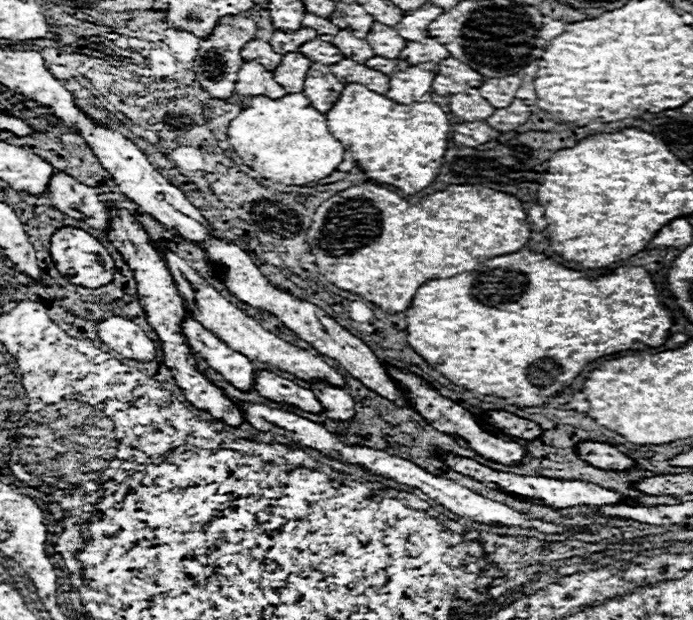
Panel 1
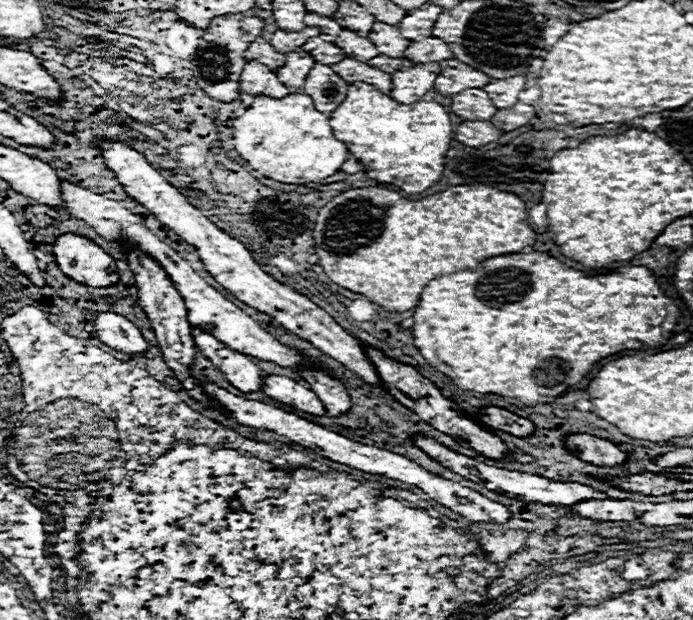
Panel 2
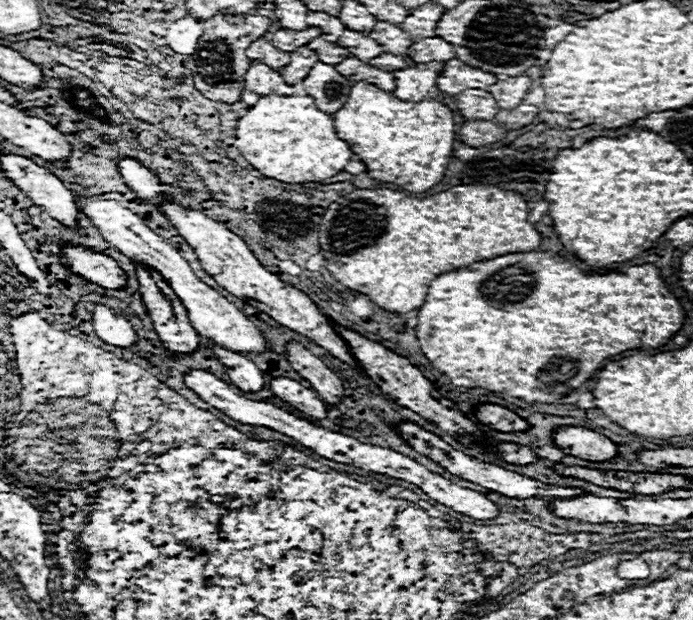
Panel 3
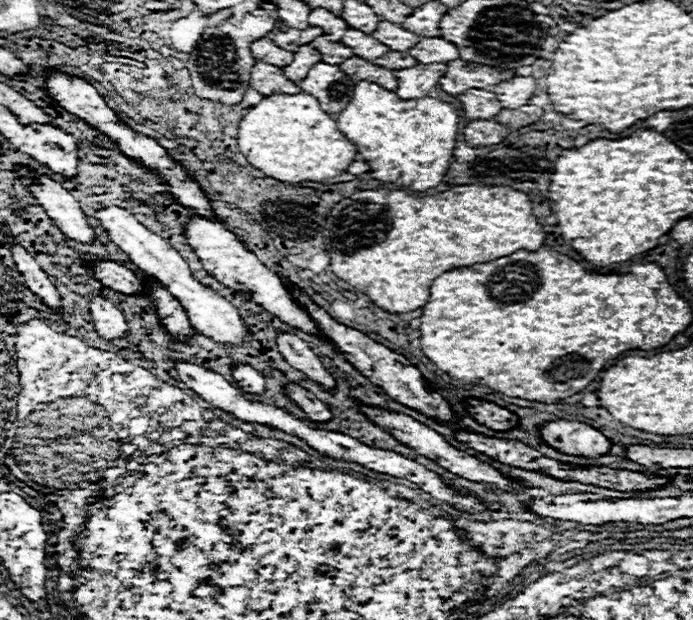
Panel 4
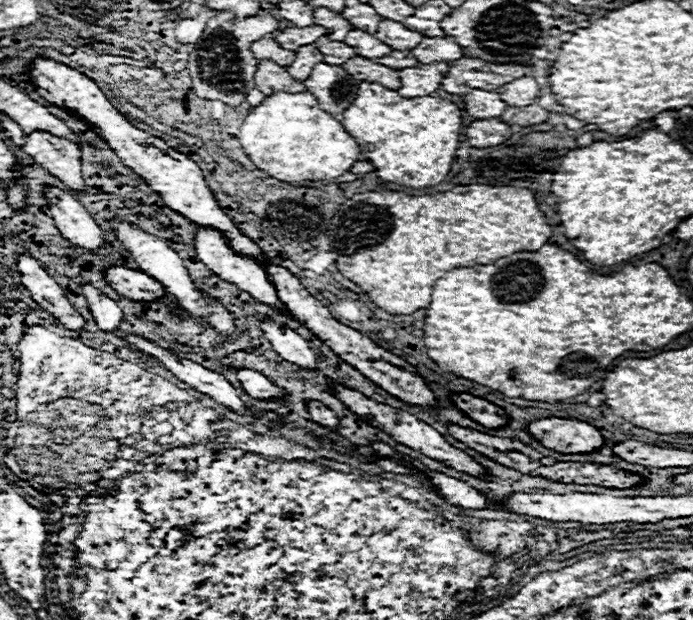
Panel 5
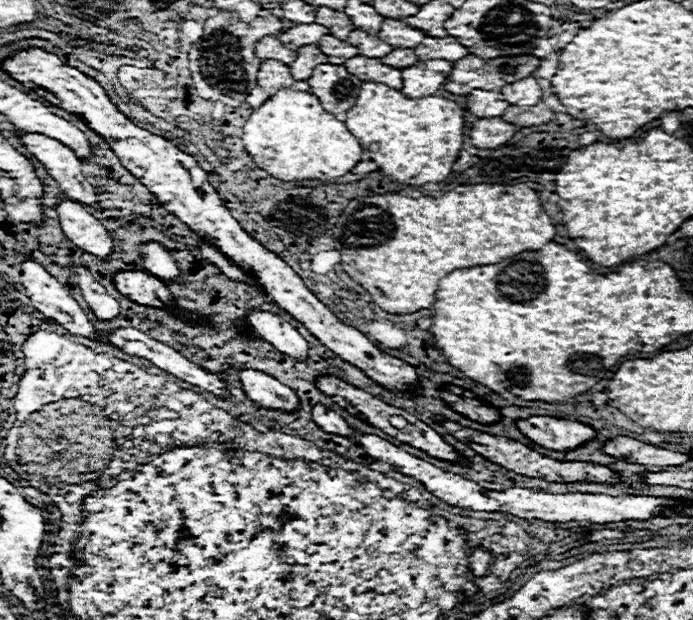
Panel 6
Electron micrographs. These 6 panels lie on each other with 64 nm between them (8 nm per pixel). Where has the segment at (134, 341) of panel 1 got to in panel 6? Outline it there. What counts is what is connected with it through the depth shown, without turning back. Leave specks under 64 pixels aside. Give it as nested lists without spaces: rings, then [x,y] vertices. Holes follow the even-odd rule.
[[[80,266],[76,274],[78,274],[78,286],[82,290],[82,296],[90,304],[90,310],[96,314],[96,318],[102,322],[114,320],[120,314],[118,302],[90,276],[86,268]]]

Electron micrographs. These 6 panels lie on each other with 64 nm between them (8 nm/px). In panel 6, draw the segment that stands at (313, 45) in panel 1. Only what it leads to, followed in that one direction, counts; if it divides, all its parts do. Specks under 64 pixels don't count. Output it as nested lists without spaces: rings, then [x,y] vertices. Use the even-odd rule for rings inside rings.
[[[326,34],[326,36],[318,42],[318,48],[320,48],[332,62],[336,62],[336,64],[340,64],[340,62],[344,62],[344,60],[348,60],[348,58],[358,56],[358,48],[354,48],[352,44],[346,44],[346,42],[338,40],[338,38],[332,38],[330,34]]]

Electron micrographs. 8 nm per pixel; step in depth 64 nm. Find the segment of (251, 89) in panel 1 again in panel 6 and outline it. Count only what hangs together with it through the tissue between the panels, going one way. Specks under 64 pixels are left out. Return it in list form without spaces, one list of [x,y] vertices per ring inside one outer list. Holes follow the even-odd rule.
[[[262,60],[260,72],[258,72],[258,86],[268,94],[274,95],[278,90],[291,88],[296,91],[309,92],[310,86],[306,82],[294,80],[290,74],[290,68],[278,60]]]

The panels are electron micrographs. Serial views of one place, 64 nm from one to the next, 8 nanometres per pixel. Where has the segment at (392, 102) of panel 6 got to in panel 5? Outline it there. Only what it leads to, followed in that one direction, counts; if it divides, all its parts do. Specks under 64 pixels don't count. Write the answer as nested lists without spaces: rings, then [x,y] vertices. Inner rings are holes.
[[[360,82],[354,102],[342,112],[342,128],[362,148],[362,158],[374,166],[384,182],[410,188],[432,188],[440,184],[456,158],[462,128],[460,108],[448,100],[422,96],[402,98],[376,82]]]

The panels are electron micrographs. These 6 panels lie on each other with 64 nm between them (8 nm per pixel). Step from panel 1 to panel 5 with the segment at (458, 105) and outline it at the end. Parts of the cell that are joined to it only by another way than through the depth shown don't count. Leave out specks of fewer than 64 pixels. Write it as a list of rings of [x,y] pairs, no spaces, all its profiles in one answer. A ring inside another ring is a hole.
[[[478,88],[464,94],[464,104],[466,104],[468,116],[472,116],[476,120],[498,118],[506,110],[506,104],[502,104],[502,100],[496,92],[478,90]]]

